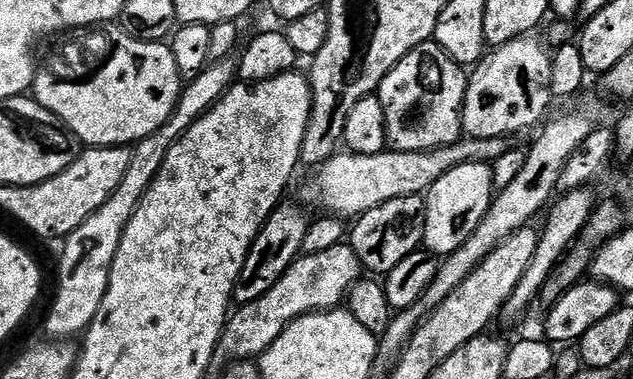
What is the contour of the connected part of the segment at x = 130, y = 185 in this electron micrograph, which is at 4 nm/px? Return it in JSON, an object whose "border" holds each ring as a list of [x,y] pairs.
{"border":[[[230,59],[216,61],[198,73],[180,93],[178,106],[170,119],[132,147],[129,168],[117,190],[77,230],[64,239],[65,246],[59,266],[59,290],[45,320],[45,330],[51,335],[48,337],[67,340],[71,338],[69,336],[86,331],[100,309],[101,299],[107,293],[109,274],[120,246],[120,238],[141,198],[147,193],[148,186],[164,164],[169,150],[191,128],[193,122],[199,120],[224,95],[234,83],[236,74],[236,65]]]}

